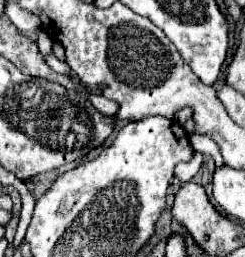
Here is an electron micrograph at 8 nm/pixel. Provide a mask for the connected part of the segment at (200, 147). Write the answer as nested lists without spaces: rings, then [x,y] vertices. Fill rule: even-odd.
[[[193,134],[189,136],[189,142],[195,151],[210,155],[217,168],[225,164],[218,145],[208,136]]]

